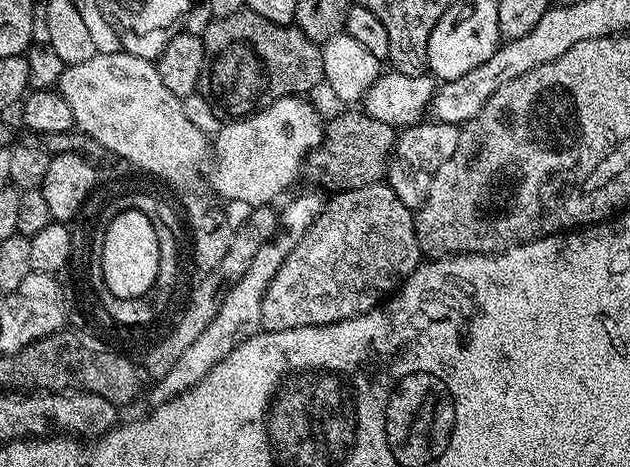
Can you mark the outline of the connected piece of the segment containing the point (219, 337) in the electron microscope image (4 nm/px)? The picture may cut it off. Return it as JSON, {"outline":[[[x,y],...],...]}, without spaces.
{"outline":[[[309,190],[313,191],[305,191],[302,195],[295,196],[285,208],[283,206],[280,208],[277,234],[268,239],[253,254],[251,265],[243,273],[243,277],[239,277],[236,283],[224,292],[217,316],[214,317],[207,329],[204,329],[200,342],[192,347],[192,351],[189,351],[179,363],[177,363],[177,359],[173,359],[173,363],[169,363],[169,367],[165,367],[165,381],[159,387],[155,387],[161,401],[155,407],[151,407],[149,411],[145,411],[141,417],[116,417],[114,428],[118,431],[126,431],[132,426],[140,425],[140,423],[149,423],[149,420],[153,419],[153,415],[157,415],[165,407],[175,406],[178,397],[183,392],[194,387],[203,376],[209,374],[211,368],[224,355],[231,353],[241,340],[249,338],[261,327],[261,302],[265,296],[267,285],[271,285],[271,281],[275,277],[275,273],[279,273],[283,261],[293,252],[295,245],[299,245],[299,241],[313,226],[317,216],[324,212],[327,202],[326,196],[321,196],[324,194],[320,190]]]}

